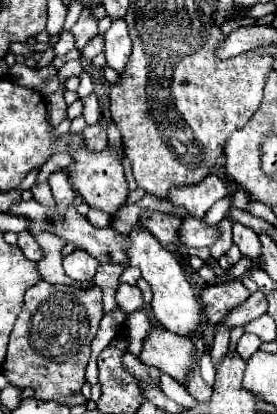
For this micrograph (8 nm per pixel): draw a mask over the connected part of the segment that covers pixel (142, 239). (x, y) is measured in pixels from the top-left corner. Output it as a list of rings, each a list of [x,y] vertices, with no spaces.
[[[142,226],[134,228],[128,238],[132,240],[132,248],[128,250],[130,256],[130,266],[136,266],[142,270],[142,278],[150,284],[154,296],[152,296],[152,314],[156,318],[156,322],[162,328],[168,328],[170,332],[178,334],[178,336],[196,336],[198,328],[204,322],[204,314],[202,314],[202,306],[194,296],[194,290],[184,274],[184,270],[180,268],[178,260],[174,258],[174,254],[158,244],[158,240],[154,236],[150,236],[150,232],[146,232]]]

